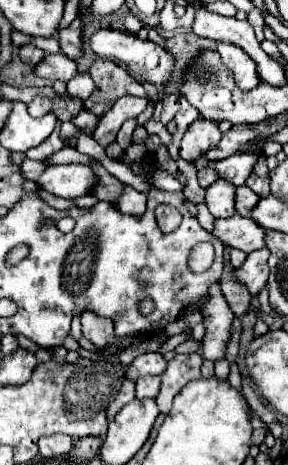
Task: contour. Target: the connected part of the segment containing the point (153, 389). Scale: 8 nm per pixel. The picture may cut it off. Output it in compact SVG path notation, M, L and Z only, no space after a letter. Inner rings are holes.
M147 375L137 379L137 399L147 399L147 397L157 397L161 387L161 377L159 375Z

